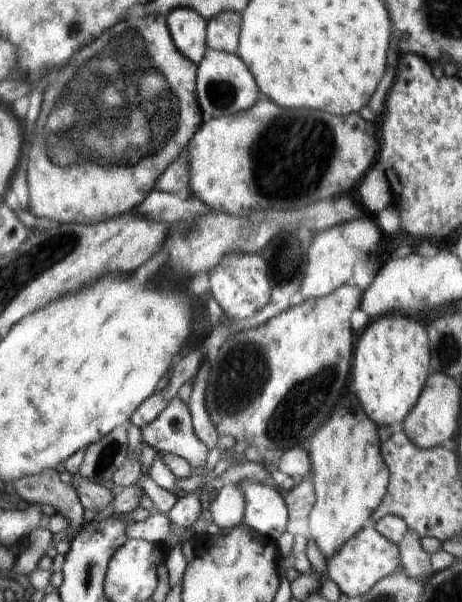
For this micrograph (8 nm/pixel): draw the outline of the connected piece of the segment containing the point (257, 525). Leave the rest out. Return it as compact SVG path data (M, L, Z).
M242 480L235 483L244 495L243 524L274 542L286 531L287 505L276 489L261 482Z

